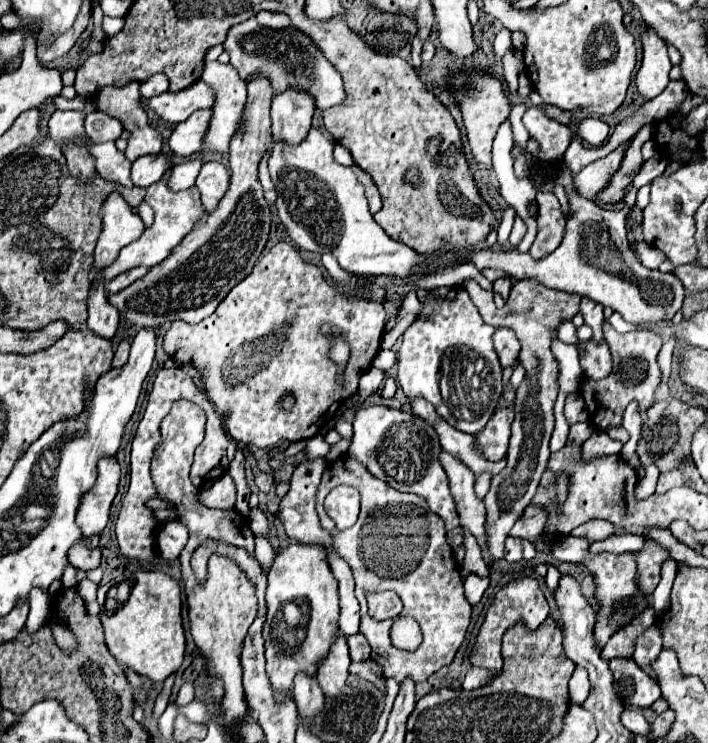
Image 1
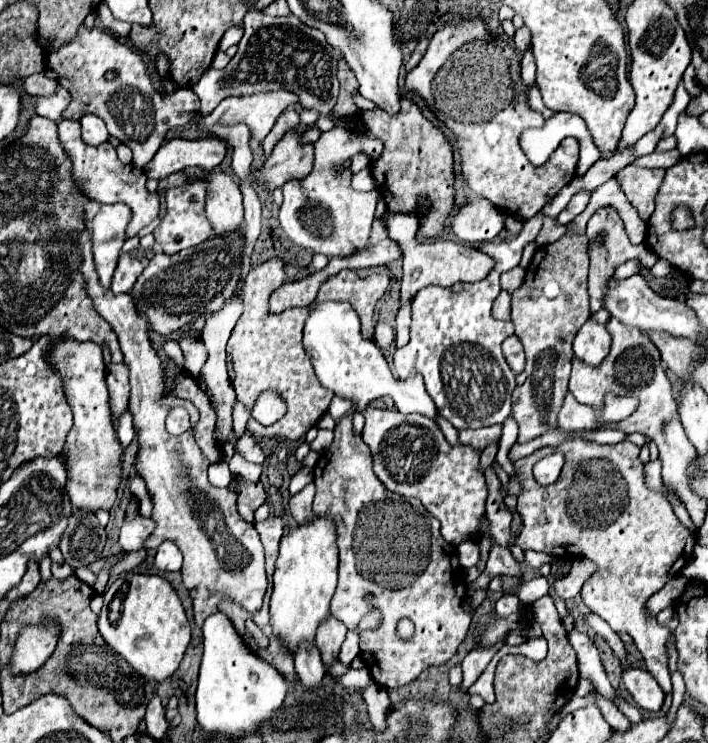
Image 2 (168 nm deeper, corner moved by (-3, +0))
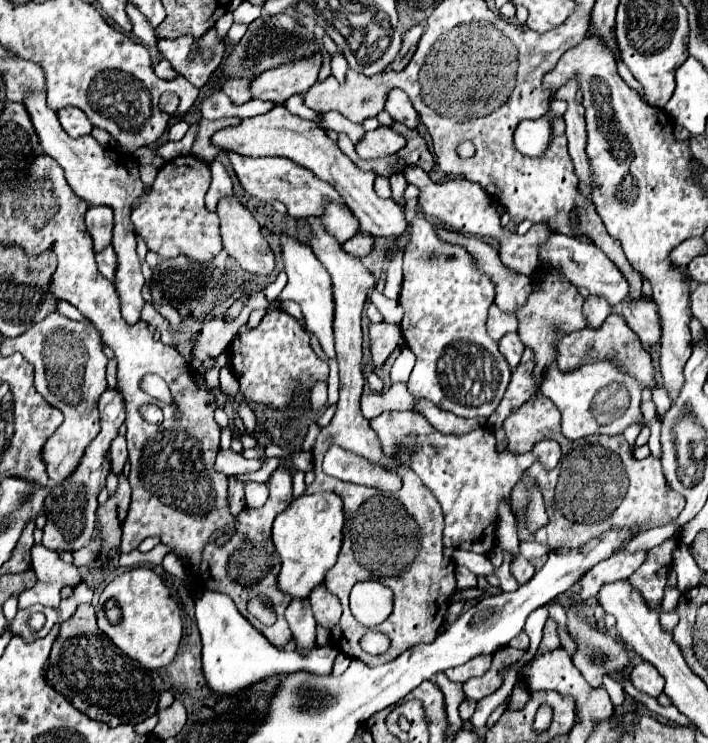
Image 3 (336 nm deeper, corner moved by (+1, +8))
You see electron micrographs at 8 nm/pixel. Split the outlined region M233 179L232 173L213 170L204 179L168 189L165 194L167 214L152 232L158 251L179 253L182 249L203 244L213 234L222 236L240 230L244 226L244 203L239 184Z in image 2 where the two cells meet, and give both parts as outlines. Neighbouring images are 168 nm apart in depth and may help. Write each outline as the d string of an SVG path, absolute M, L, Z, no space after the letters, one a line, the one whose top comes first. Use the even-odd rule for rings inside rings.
M210 171L206 182L206 217L219 236L244 226L244 203L232 173Z
M204 179L187 183L184 187L168 189L165 200L167 214L152 232L158 244L158 251L166 254L179 253L182 249L203 244L212 237L214 229L206 217L206 182Z

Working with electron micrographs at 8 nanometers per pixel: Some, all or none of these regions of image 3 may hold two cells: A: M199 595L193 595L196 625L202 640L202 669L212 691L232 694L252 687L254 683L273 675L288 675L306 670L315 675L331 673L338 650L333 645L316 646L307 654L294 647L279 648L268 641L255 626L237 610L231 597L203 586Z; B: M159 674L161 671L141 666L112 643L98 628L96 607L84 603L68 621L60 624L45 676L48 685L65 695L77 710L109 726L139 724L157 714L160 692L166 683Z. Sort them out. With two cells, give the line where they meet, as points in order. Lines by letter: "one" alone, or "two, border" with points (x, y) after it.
A: one
B: one

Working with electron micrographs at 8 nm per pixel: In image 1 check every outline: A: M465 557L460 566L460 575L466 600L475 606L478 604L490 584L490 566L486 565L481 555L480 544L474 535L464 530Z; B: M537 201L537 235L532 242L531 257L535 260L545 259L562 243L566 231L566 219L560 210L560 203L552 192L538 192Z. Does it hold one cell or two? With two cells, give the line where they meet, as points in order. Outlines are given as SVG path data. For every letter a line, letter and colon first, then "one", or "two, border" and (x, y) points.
A: two, border (488, 576), (479, 576), (472, 573), (462, 580)
B: one

